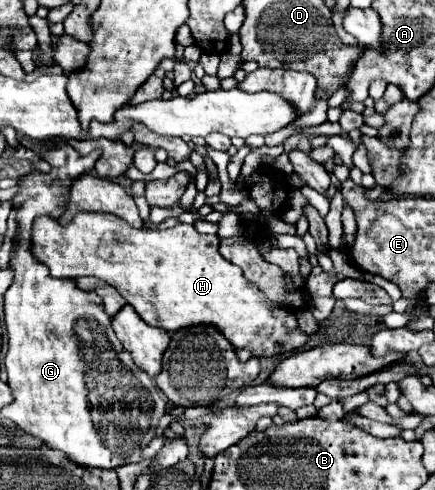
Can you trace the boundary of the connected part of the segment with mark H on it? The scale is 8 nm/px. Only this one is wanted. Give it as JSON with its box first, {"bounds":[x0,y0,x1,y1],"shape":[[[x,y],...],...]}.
{"bounds":[32,211,308,361],"shape":[[[78,211],[68,225],[60,225],[52,217],[38,217],[32,225],[32,255],[40,263],[48,265],[52,277],[72,279],[90,275],[102,279],[112,285],[148,325],[176,331],[180,327],[190,327],[196,323],[212,323],[234,345],[240,361],[248,361],[252,355],[272,357],[302,347],[308,341],[308,335],[298,329],[294,313],[280,305],[276,305],[274,311],[274,303],[270,303],[256,285],[242,277],[242,269],[232,265],[218,253],[218,243],[220,241],[216,235],[200,235],[194,225],[176,225],[174,229],[164,231],[134,229],[116,215],[92,211]]]}

